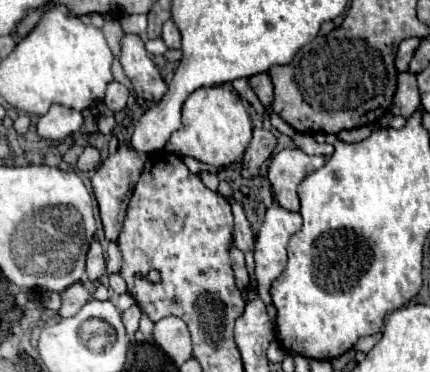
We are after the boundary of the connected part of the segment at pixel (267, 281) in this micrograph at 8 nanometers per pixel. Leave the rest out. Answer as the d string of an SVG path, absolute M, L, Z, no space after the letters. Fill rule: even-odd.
M274 202L264 218L264 224L256 236L254 260L256 260L256 280L258 290L270 310L270 320L274 320L276 312L270 306L268 288L286 268L286 244L294 232L302 228L302 216L298 212L290 212Z

